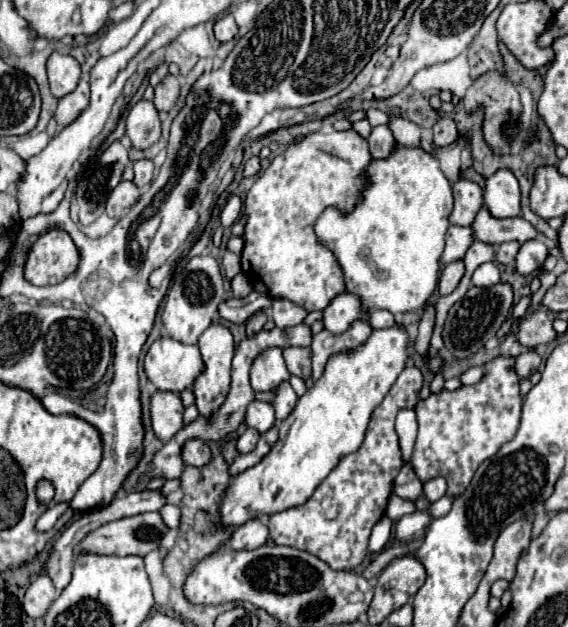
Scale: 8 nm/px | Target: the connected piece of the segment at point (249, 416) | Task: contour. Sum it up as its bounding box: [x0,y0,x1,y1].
[246,401,276,433]

